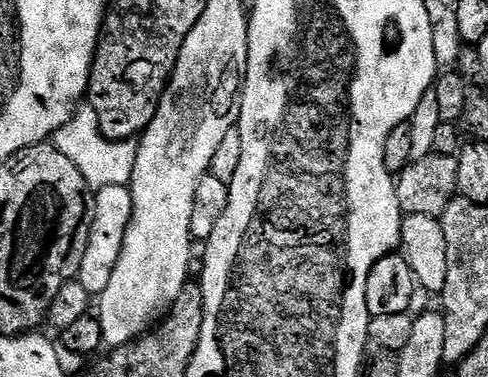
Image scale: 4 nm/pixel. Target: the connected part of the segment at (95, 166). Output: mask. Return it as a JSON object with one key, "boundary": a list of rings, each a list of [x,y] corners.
{"boundary":[[[89,105],[79,106],[74,116],[52,136],[52,142],[76,169],[80,169],[84,181],[88,181],[95,192],[108,185],[125,187],[134,178],[139,144],[134,139],[106,139],[96,113]]]}

